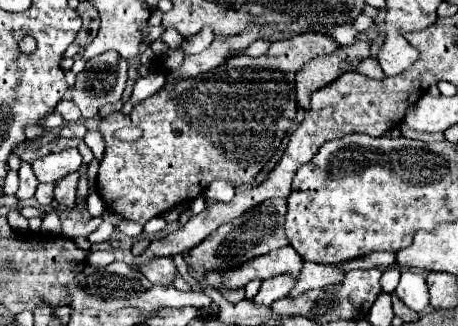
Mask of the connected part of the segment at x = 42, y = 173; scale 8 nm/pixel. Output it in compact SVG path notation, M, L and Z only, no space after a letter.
M64 148L60 152L52 152L36 162L32 162L34 174L40 182L50 182L56 184L70 172L76 172L82 164L82 156L76 148Z

